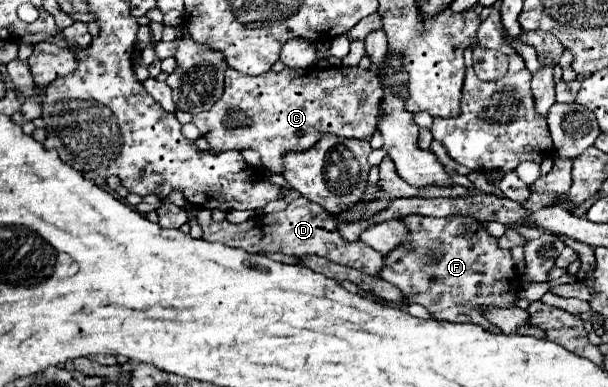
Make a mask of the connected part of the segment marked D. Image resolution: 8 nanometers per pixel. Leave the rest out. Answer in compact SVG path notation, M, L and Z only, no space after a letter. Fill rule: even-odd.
M298 197L294 201L290 201L290 205L280 211L278 219L272 223L264 223L258 225L258 221L244 221L244 223L230 223L230 221L214 221L210 217L210 211L200 209L196 215L198 225L202 227L202 239L206 241L218 241L230 247L240 247L248 253L284 253L284 255L296 255L296 257L304 257L304 255L318 255L318 257L326 257L334 263L346 265L346 267L354 267L358 271L366 271L366 275L378 275L382 271L382 255L378 255L378 251L374 251L372 247L366 247L362 241L350 243L346 239L342 239L342 235L338 233L334 219L330 215L326 215L326 211L322 207L318 207L316 203L308 201L306 197Z

